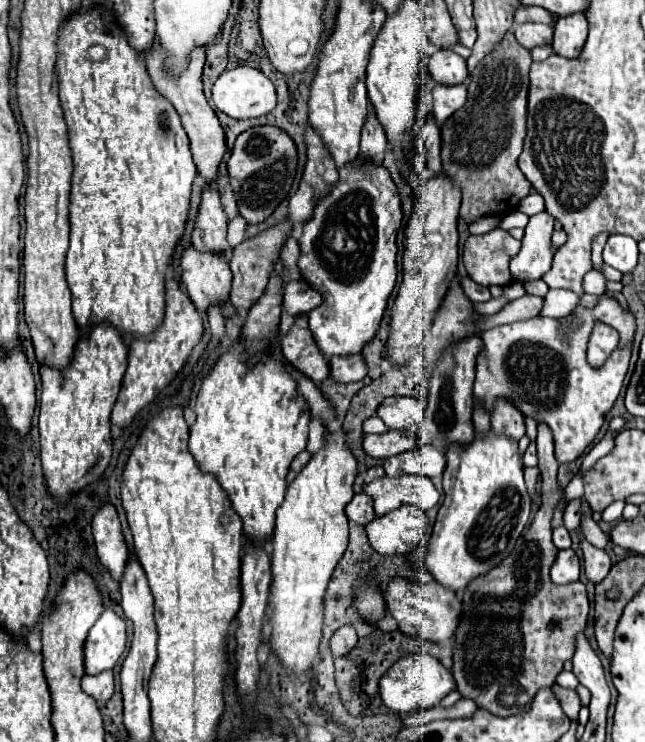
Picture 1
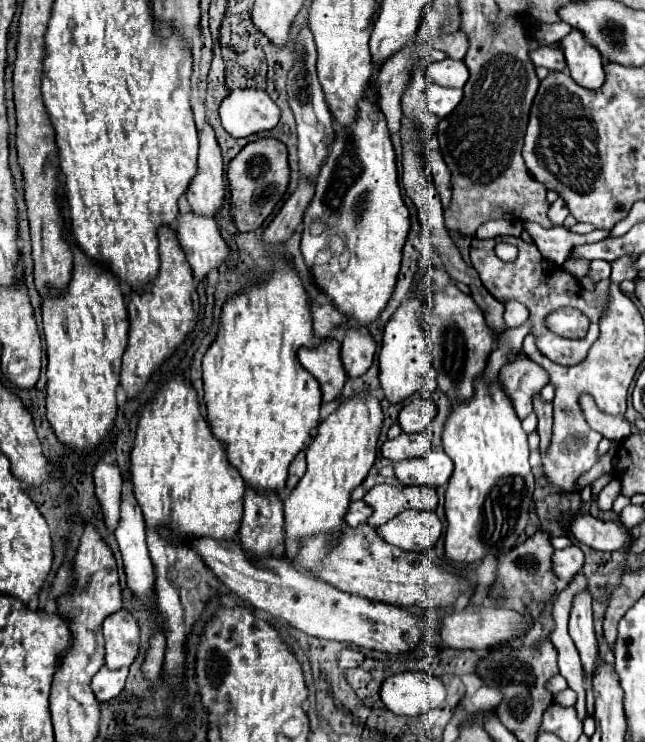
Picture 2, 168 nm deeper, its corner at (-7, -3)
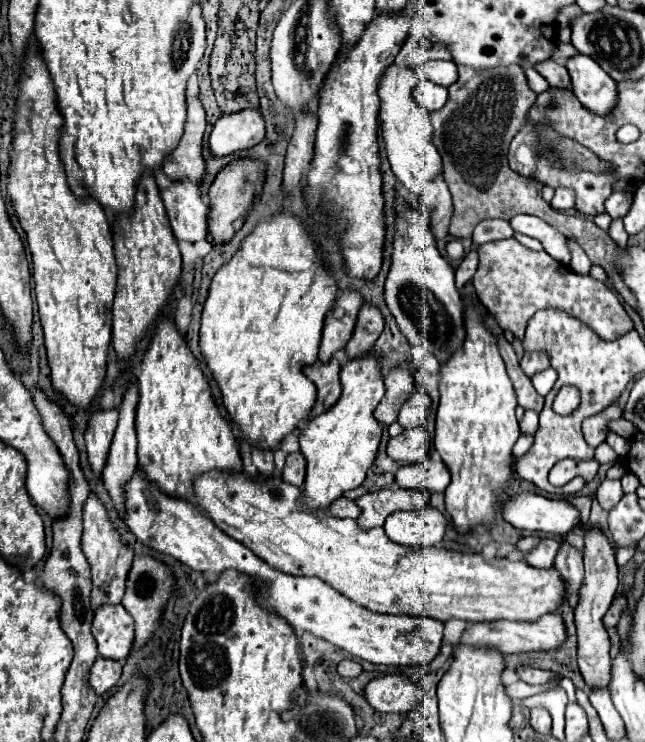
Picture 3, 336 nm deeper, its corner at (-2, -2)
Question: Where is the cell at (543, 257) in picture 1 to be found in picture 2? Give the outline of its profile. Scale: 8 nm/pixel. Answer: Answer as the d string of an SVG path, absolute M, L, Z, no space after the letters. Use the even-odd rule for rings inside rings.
M559 197L559 199L551 205L551 209L549 209L549 219L551 219L553 223L561 225L561 223L565 221L565 217L567 217L567 215L569 215L569 209L567 209L565 201Z

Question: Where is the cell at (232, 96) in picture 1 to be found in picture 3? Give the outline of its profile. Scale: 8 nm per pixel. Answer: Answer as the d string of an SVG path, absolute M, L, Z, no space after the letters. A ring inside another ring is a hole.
M244 108L244 112L222 114L210 134L210 150L216 156L234 154L264 140L266 122L260 108Z

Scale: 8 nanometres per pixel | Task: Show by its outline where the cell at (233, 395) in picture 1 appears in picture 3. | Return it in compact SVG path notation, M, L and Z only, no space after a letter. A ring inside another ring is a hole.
M286 210L262 220L242 242L234 258L212 278L202 312L200 352L220 388L220 398L230 420L238 426L238 442L274 452L308 418L316 402L316 386L302 374L302 366L318 358L324 316L332 308L336 292L336 280L322 266L314 240L302 222Z

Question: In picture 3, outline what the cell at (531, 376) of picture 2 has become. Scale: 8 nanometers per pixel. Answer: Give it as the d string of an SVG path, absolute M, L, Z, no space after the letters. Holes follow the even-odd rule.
M530 352L524 354L524 358L520 360L522 370L532 378L536 372L542 372L548 368L548 356L544 352Z

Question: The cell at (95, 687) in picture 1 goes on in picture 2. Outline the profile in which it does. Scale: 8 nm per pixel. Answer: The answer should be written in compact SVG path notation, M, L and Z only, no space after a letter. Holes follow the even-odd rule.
M101 667L91 681L91 689L93 689L97 701L103 703L103 701L109 701L109 699L117 697L121 693L121 689L125 687L127 673L129 673L127 667L125 669L115 669L115 671L111 671L107 667Z

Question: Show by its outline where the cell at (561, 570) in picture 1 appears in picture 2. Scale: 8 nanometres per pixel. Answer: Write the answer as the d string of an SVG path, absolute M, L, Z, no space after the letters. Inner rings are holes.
M577 545L555 551L551 557L551 569L559 579L569 581L577 571L583 569L583 551Z

